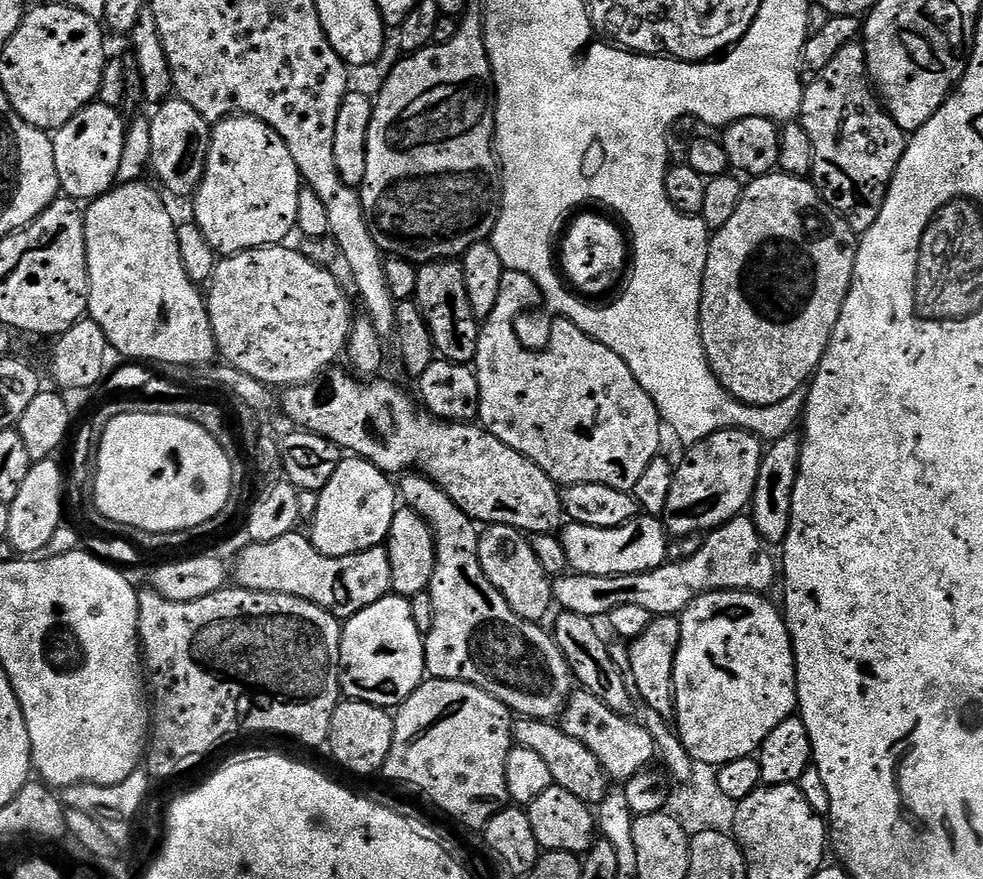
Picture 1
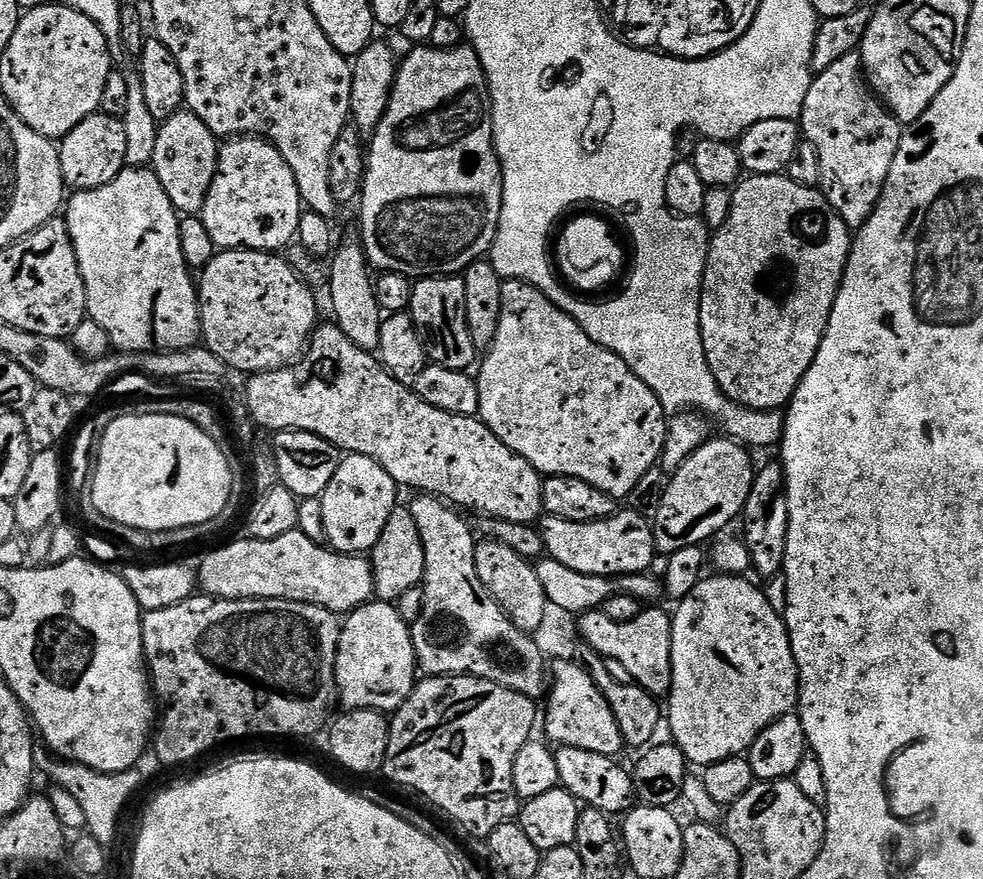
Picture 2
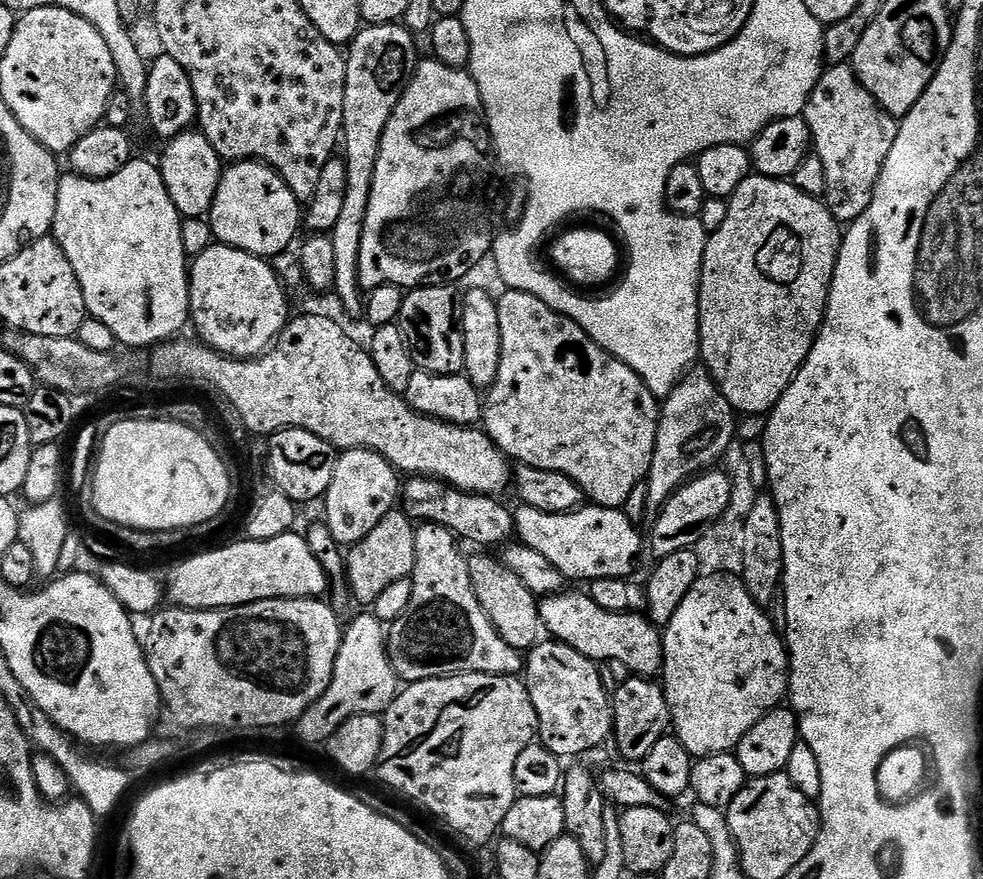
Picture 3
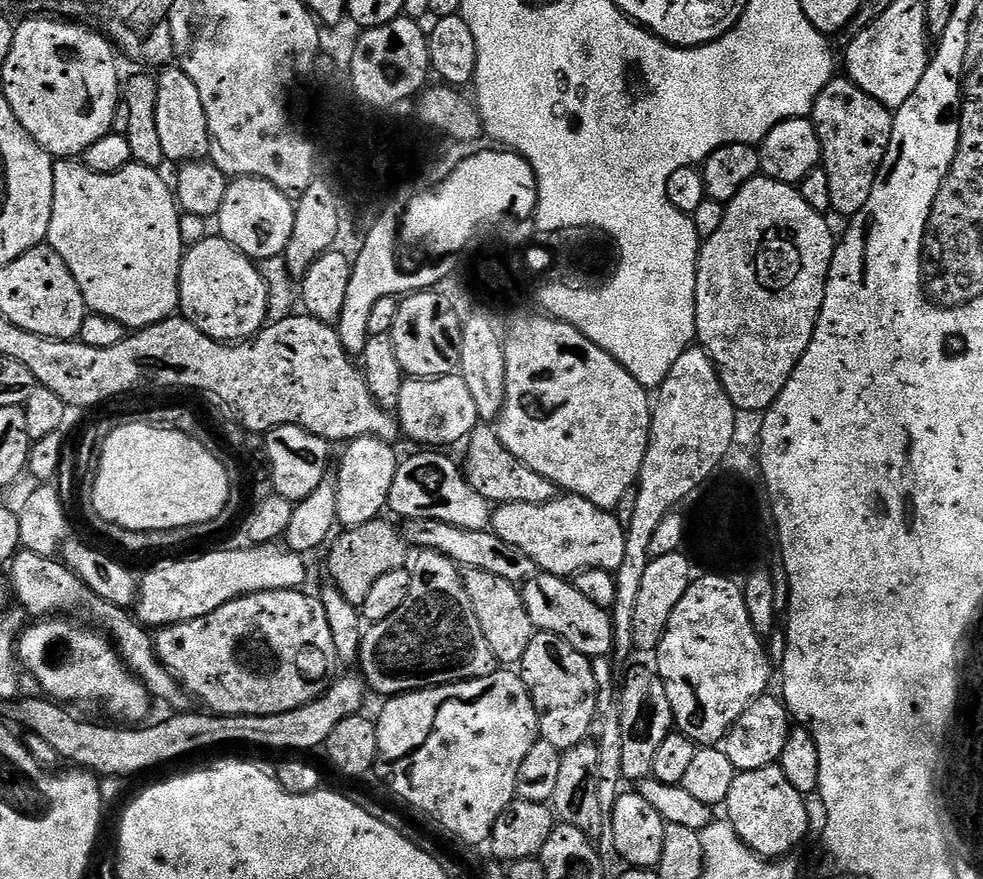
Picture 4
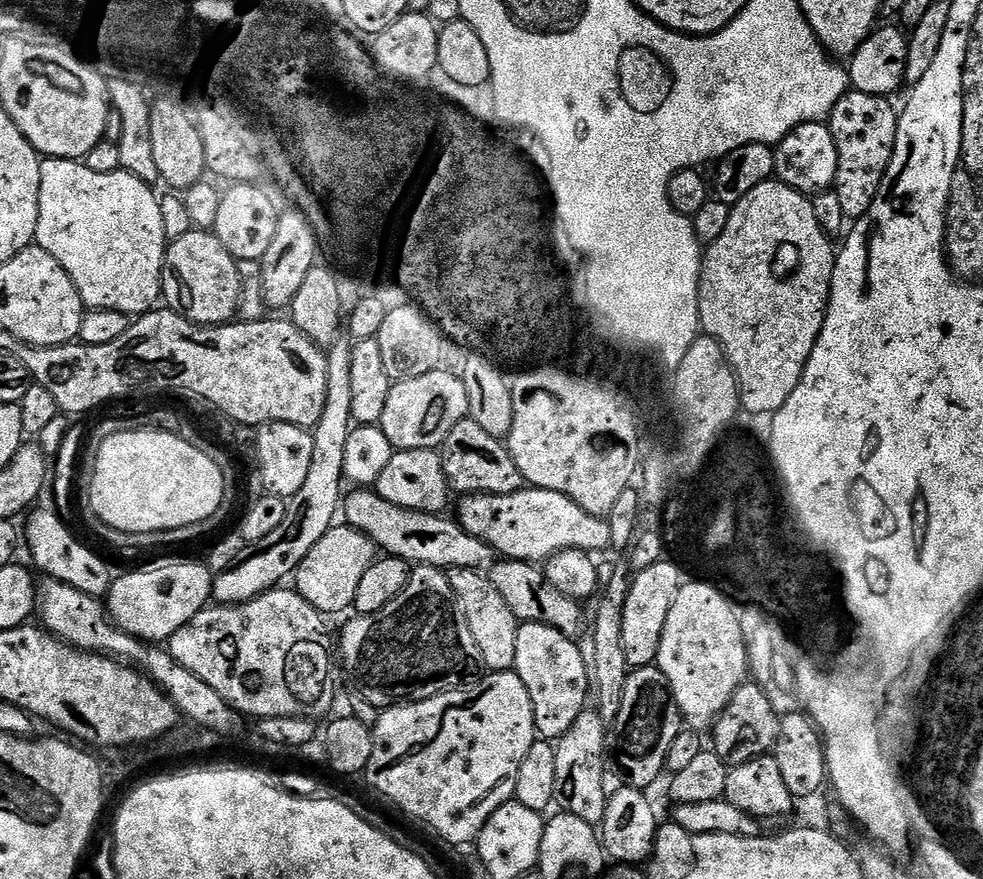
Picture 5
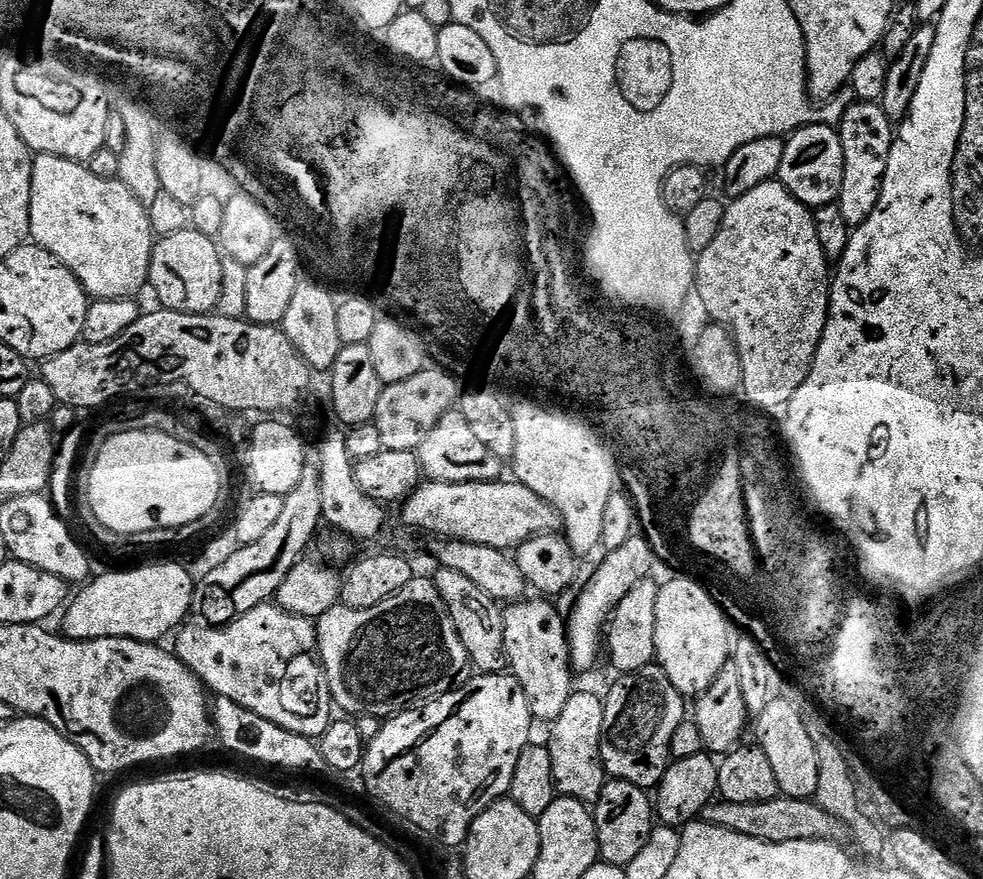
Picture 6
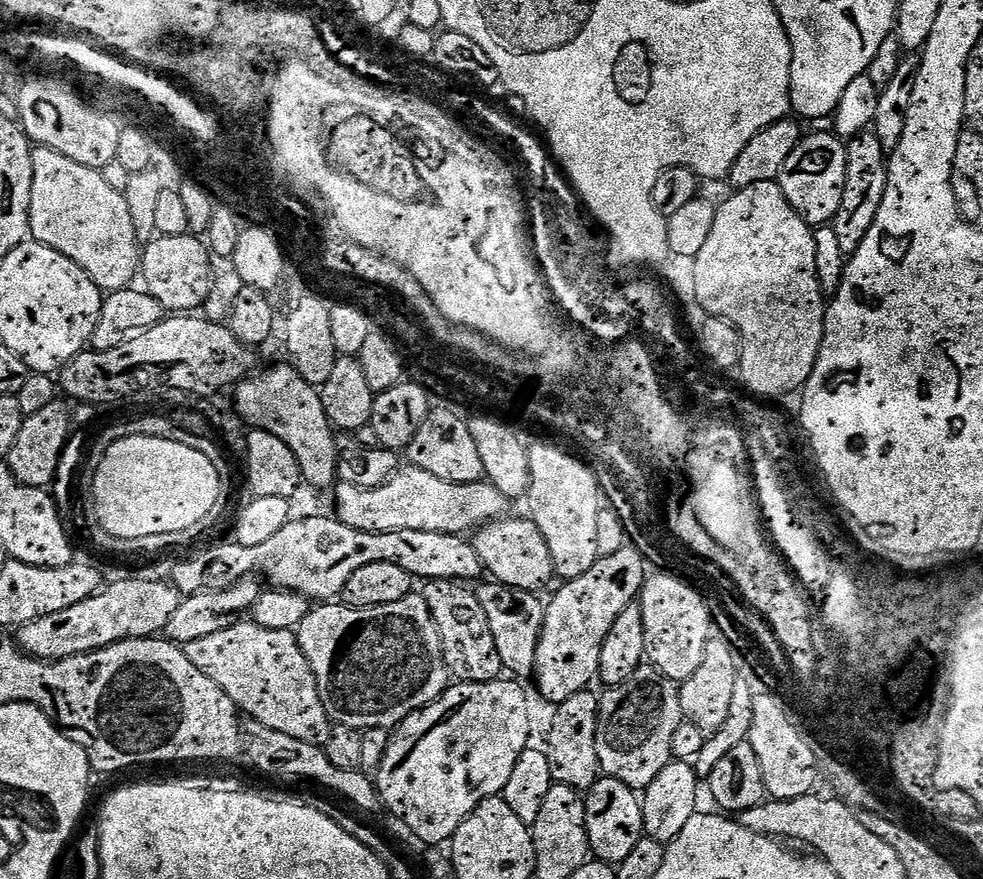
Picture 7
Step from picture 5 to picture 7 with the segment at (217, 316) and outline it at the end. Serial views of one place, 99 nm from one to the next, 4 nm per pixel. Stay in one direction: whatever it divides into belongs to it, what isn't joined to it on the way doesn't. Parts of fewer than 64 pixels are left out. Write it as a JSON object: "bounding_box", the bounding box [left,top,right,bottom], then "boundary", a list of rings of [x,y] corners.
{"bounding_box":[140,235,212,314],"boundary":[[[157,235],[143,245],[140,272],[142,280],[144,276],[143,287],[165,310],[172,314],[192,314],[203,309],[206,294],[210,294],[212,256],[207,243],[195,235]]]}

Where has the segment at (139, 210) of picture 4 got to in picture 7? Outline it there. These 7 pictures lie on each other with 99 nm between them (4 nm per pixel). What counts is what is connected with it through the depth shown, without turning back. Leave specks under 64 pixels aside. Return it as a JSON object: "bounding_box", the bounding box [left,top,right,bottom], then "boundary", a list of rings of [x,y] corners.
{"bounding_box":[28,148,142,293],"boundary":[[[49,148],[32,149],[32,193],[28,211],[31,239],[58,250],[70,258],[105,293],[127,288],[137,279],[142,255],[141,241],[136,238],[134,224],[130,222],[130,208],[122,192],[106,182],[103,171],[87,168]]]}

